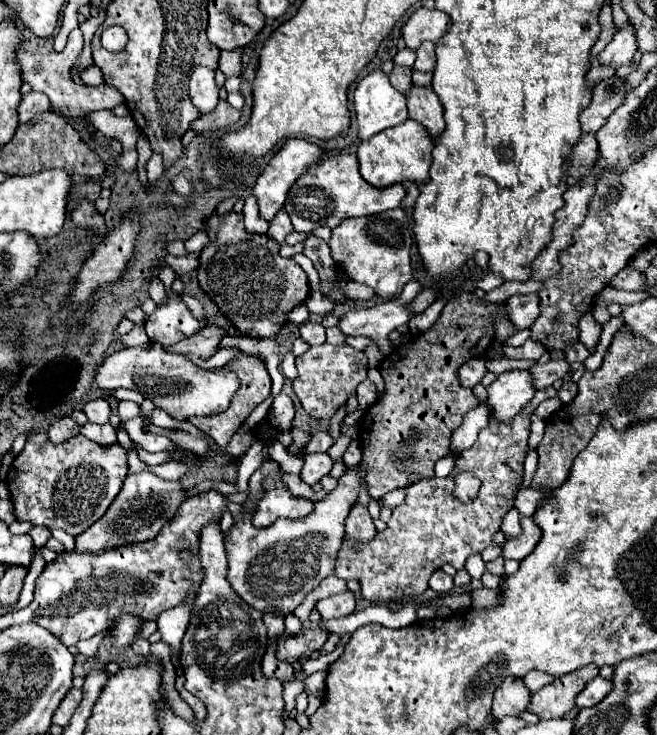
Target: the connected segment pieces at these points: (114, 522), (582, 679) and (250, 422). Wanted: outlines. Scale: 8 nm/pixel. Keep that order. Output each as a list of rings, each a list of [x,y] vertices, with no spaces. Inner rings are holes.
[[[139,472],[129,474],[123,482],[121,492],[105,512],[97,524],[93,524],[87,532],[77,536],[75,550],[85,552],[97,552],[103,548],[115,548],[121,544],[133,544],[133,542],[145,542],[157,536],[157,532],[163,528],[163,524],[175,514],[177,506],[185,500],[185,488],[179,482],[165,482],[157,478],[151,472]]]
[[[589,664],[577,672],[555,678],[551,684],[543,686],[531,696],[529,712],[535,712],[539,718],[563,718],[575,706],[575,696],[597,674],[599,668],[595,664]]]
[[[270,394],[261,404],[259,404],[246,419],[249,430],[255,429],[259,422],[263,421],[268,414],[274,397]]]

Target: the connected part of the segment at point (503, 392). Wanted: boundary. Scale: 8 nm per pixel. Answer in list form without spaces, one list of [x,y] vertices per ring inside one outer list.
[[[503,372],[497,376],[493,384],[487,386],[487,400],[485,406],[489,408],[489,414],[493,420],[501,424],[509,424],[515,414],[521,412],[521,408],[533,398],[533,380],[529,378],[529,372]]]

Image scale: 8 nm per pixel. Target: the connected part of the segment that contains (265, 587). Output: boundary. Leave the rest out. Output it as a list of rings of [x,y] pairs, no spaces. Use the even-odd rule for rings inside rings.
[[[353,466],[347,470],[333,492],[321,502],[315,502],[315,510],[305,520],[277,520],[267,528],[253,526],[255,506],[245,512],[241,520],[225,536],[225,550],[229,560],[227,580],[231,588],[255,610],[275,612],[277,616],[293,614],[293,610],[305,600],[305,596],[321,584],[327,576],[333,576],[337,552],[343,544],[345,518],[357,500],[363,470]]]

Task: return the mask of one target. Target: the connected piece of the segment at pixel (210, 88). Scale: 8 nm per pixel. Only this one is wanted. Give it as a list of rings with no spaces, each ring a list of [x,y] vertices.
[[[195,68],[189,82],[191,102],[199,112],[211,112],[219,102],[219,88],[215,82],[215,72],[211,68]]]

